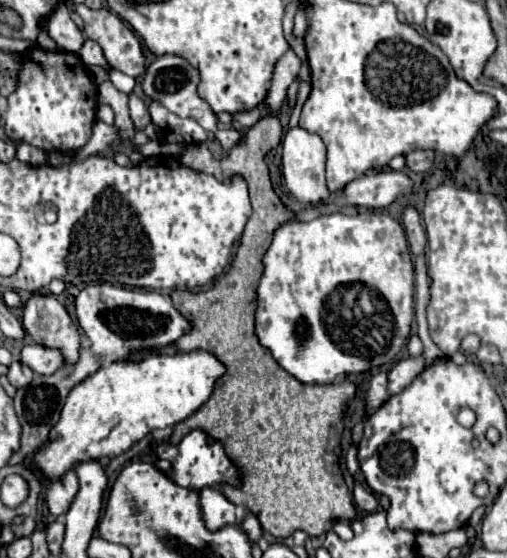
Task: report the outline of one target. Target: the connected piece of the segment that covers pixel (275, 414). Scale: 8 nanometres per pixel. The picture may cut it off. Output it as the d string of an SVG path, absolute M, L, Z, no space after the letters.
M268 113L256 125L252 125L246 131L246 137L242 137L242 141L238 145L234 145L232 151L222 159L216 159L212 155L212 151L208 149L208 145L204 145L204 143L192 143L186 147L186 153L180 159L180 163L184 167L190 167L190 169L196 169L202 173L210 173L220 181L230 179L230 175L242 175L248 183L248 189L250 189L250 201L252 201L254 213L252 213L252 217L244 229L240 247L236 251L236 257L234 257L228 273L222 275L222 279L218 279L214 283L214 287L210 287L208 291L200 291L200 293L192 293L192 291L174 291L172 293L172 303L176 305L176 309L184 317L188 317L194 323L194 329L188 335L180 337L180 341L176 341L174 345L160 349L158 353L206 349L206 351L214 353L226 365L228 371L216 383L214 395L192 417L184 419L182 423L178 423L174 427L170 441L178 443L190 429L204 429L210 437L222 441L228 457L242 471L242 487L238 489L238 487L224 485L222 493L234 505L248 507L260 519L262 529L266 533L270 533L276 539L286 539L298 529L306 531L308 535L322 535L330 523L352 521L356 517L352 493L344 483L340 463L338 463L340 439L342 439L342 431L344 431L344 411L346 411L348 401L354 399L354 395L356 395L356 385L354 383L304 385L304 383L296 381L296 377L292 377L290 373L280 369L280 365L276 365L276 359L272 357L272 353L268 353L268 349L264 349L260 345L260 341L256 341L256 329L254 329L256 327L254 325L256 285L264 273L262 257L268 251L268 245L272 243L272 233L280 225L284 225L286 221L308 221L308 211L294 213L294 211L286 209L286 205L278 199L278 195L272 189L270 171L266 165L266 153L272 151L280 143L280 137L282 137L282 123L274 113Z

